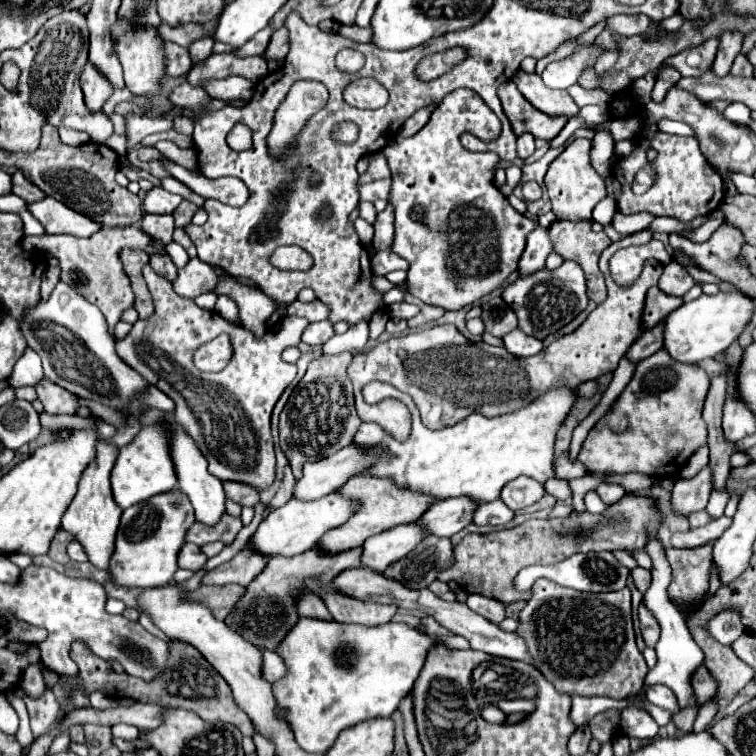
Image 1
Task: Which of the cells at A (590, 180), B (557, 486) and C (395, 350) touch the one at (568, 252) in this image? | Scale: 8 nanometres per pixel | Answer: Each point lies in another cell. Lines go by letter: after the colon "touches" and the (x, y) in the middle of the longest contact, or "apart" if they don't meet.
A: touches (573, 221)
B: apart
C: touches (603, 274)

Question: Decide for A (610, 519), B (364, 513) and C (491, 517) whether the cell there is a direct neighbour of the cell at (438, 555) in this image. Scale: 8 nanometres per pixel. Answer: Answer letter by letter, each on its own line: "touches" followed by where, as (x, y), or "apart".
A: touches (450, 565)
B: apart
C: apart

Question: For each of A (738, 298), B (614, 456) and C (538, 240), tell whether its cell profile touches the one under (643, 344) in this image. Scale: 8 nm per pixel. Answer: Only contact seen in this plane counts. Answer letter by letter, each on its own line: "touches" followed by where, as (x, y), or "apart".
A: touches (662, 334)
B: touches (648, 357)
C: apart

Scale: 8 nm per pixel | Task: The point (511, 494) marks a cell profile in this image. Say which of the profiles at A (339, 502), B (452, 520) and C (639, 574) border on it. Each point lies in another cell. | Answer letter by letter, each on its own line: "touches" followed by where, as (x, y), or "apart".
A: apart
B: apart
C: apart

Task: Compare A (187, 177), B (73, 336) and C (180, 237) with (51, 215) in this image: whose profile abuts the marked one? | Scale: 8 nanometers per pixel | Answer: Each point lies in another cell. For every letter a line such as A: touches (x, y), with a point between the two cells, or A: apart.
A: apart
B: apart
C: apart

